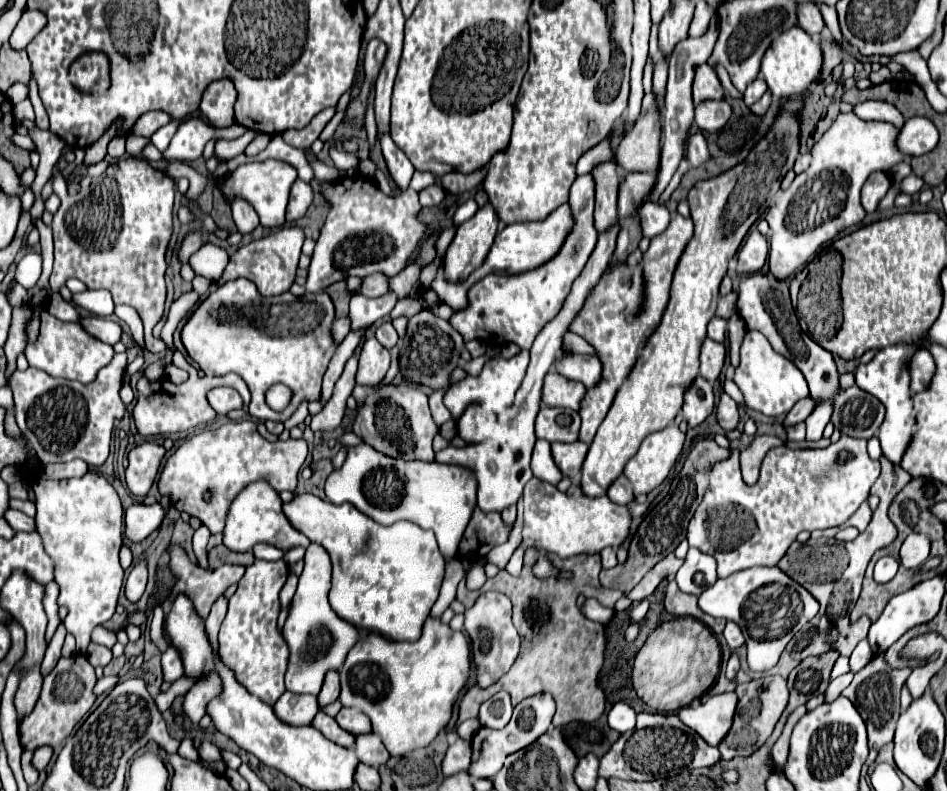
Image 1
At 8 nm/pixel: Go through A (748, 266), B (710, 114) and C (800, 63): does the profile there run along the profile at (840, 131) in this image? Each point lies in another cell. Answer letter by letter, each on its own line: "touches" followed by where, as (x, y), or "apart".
A: touches (768, 250)
B: apart
C: apart

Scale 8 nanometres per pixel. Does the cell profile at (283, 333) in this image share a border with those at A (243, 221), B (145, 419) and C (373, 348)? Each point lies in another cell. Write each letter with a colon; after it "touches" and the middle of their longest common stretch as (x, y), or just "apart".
A: apart
B: touches (239, 376)
C: apart

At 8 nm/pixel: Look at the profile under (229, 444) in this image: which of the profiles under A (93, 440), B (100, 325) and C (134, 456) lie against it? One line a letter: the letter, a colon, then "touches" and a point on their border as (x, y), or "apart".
A: apart
B: apart
C: touches (160, 469)

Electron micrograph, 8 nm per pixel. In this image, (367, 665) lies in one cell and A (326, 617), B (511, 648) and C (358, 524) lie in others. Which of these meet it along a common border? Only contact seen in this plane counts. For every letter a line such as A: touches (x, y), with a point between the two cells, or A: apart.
A: touches (347, 653)
B: touches (470, 653)
C: touches (429, 613)

